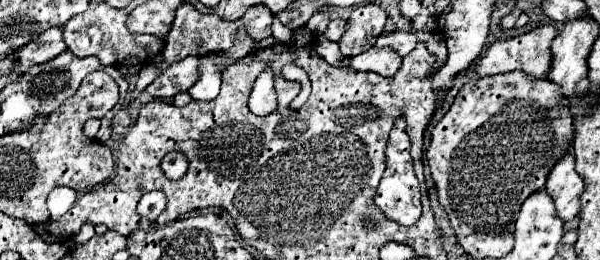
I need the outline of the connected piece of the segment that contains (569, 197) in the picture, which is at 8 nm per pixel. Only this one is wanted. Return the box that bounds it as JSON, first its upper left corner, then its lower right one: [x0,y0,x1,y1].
[546,153,584,221]

